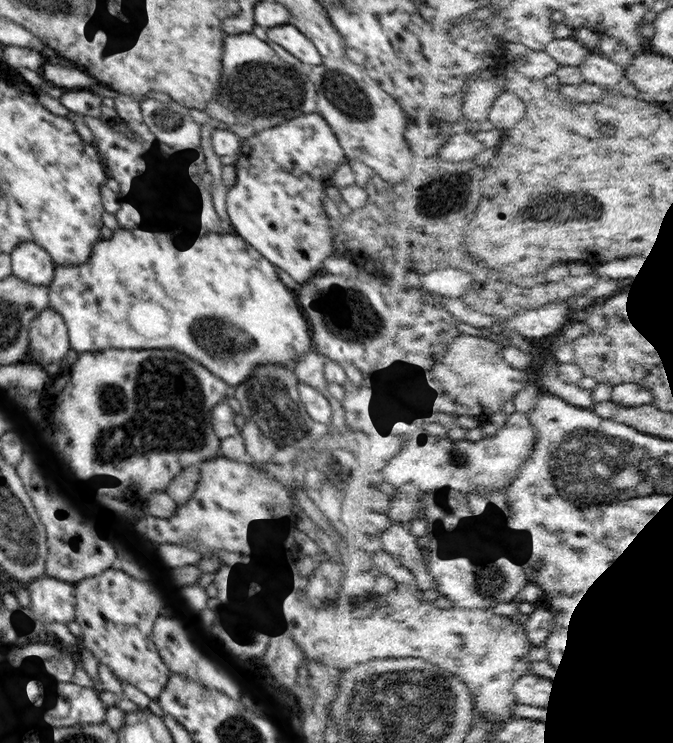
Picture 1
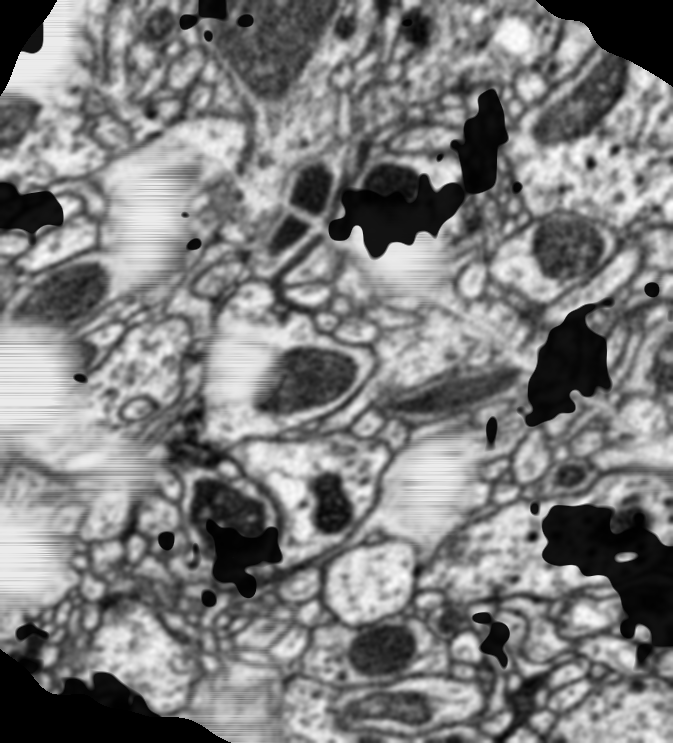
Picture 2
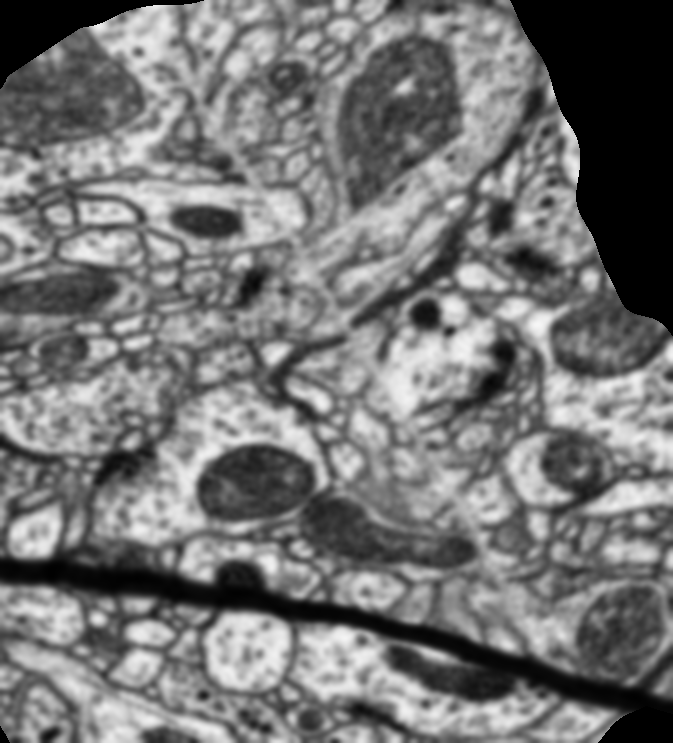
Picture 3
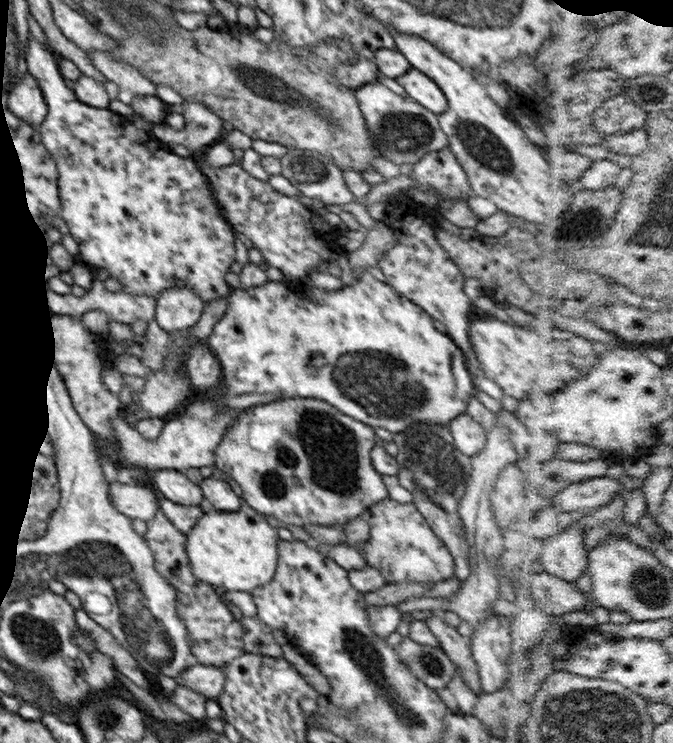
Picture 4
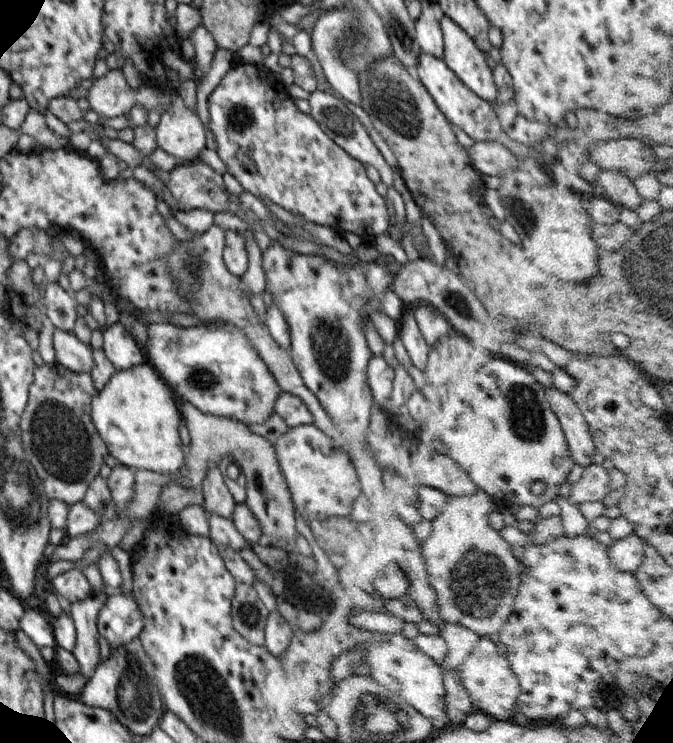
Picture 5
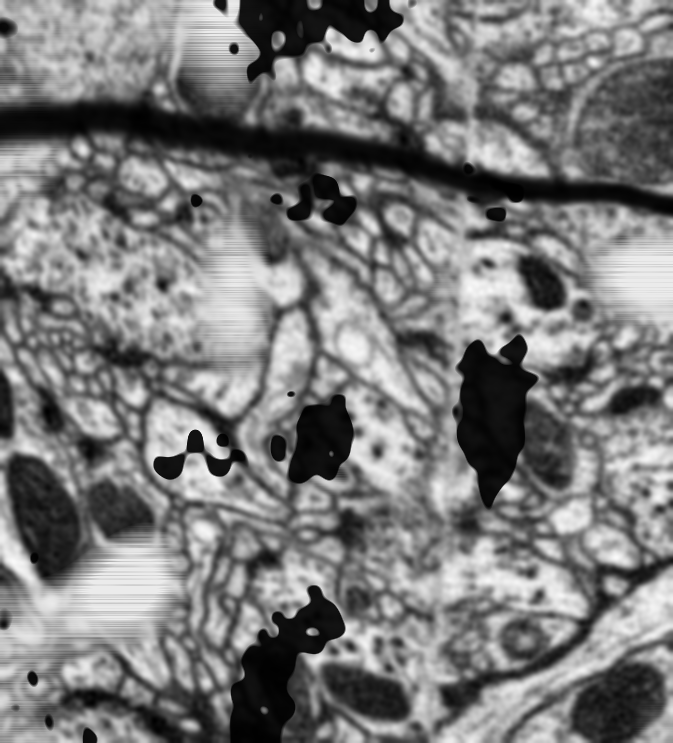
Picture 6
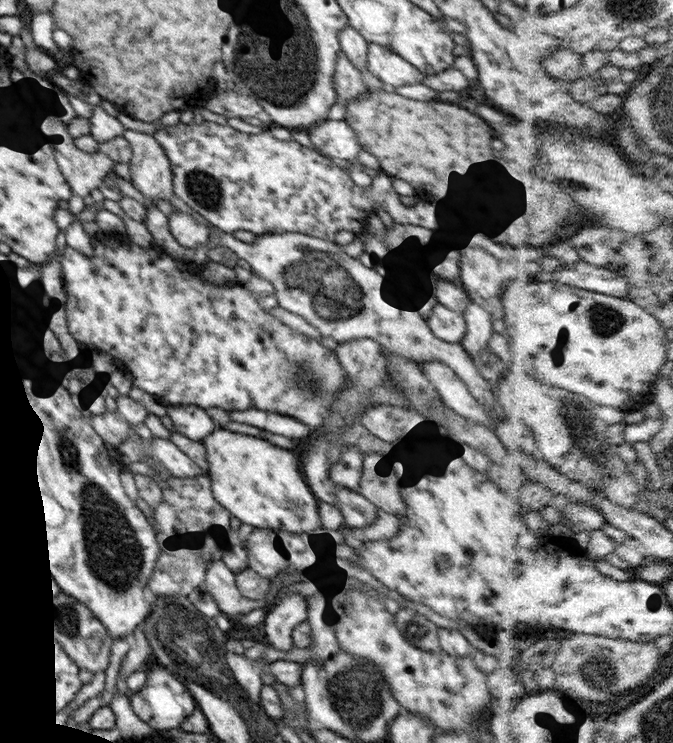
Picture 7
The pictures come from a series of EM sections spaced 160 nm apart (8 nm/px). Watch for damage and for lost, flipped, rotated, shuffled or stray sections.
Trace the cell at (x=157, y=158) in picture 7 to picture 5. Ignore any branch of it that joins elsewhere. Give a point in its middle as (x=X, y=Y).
(x=180, y=134)

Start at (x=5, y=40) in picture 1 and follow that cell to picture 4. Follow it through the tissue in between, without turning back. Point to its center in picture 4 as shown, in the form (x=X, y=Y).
(x=132, y=84)

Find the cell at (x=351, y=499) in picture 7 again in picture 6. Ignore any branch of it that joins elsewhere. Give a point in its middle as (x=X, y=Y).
(x=305, y=497)

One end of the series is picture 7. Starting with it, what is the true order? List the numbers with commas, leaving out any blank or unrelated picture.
7, 6, 5, 2, 3, 4, 1

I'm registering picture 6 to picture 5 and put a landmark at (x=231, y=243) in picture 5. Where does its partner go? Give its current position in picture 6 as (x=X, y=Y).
(x=197, y=226)

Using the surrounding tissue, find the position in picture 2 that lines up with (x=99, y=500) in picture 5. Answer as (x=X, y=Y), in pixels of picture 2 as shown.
(x=446, y=619)

